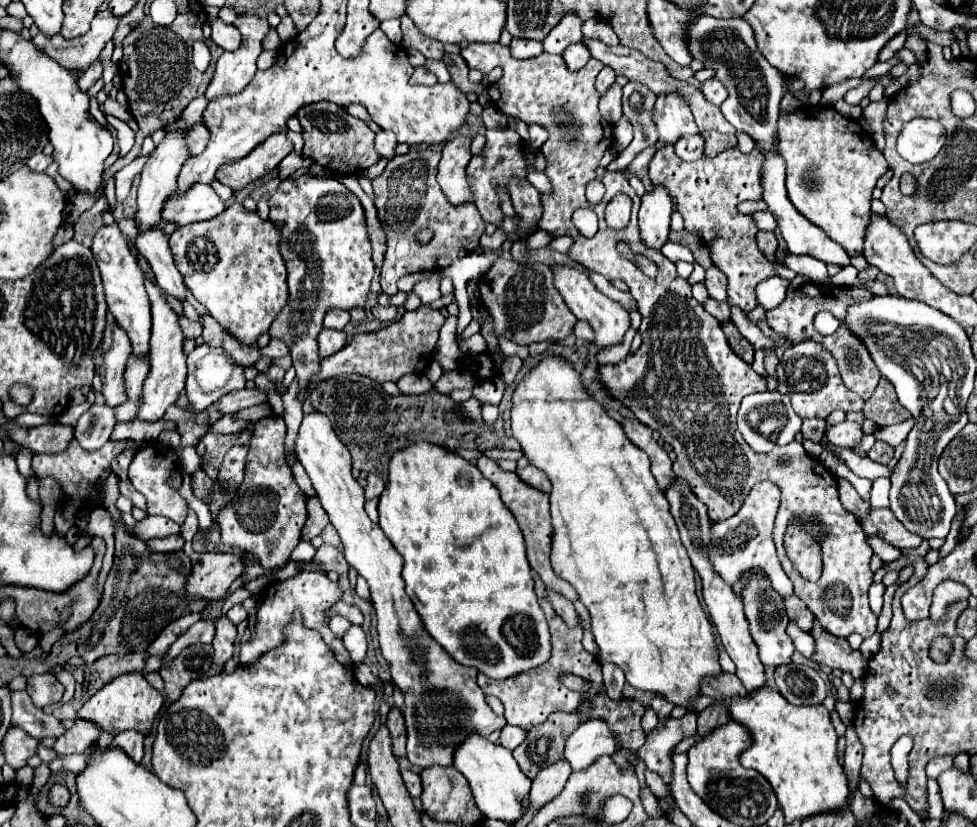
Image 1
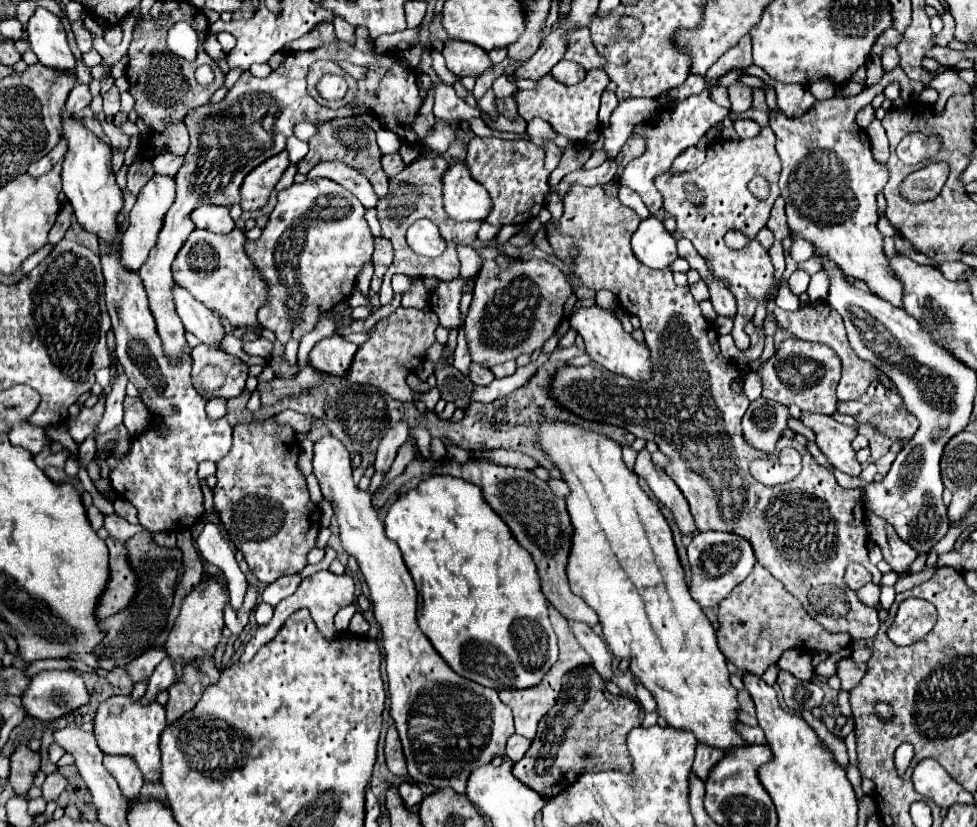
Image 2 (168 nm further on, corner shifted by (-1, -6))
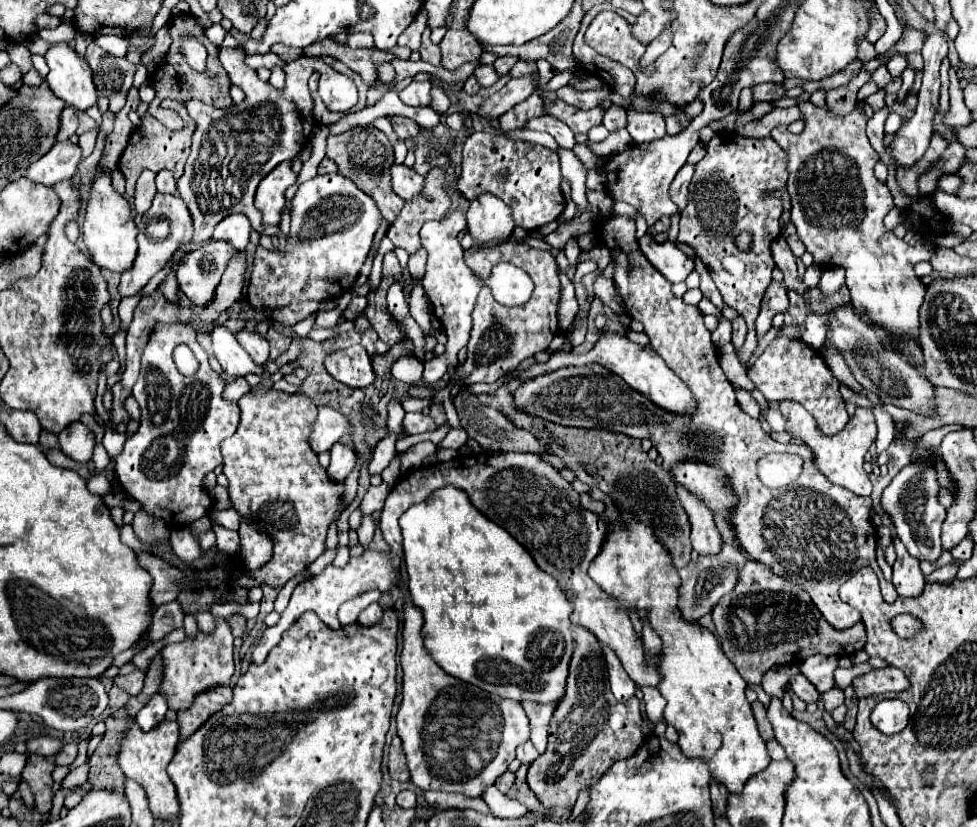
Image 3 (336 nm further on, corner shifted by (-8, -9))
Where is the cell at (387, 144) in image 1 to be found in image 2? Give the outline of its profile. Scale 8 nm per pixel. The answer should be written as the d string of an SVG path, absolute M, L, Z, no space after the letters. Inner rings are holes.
M396 152L396 154L386 154L386 156L382 156L382 168L384 168L386 176L388 176L388 178L392 178L392 176L400 174L406 166L404 166L404 162L402 162L400 154Z

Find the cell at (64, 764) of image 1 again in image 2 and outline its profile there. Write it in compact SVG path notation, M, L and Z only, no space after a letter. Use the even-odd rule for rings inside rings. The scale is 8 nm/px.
M104 756L104 768L116 778L124 798L134 802L144 784L140 770L136 770L136 762L124 756Z

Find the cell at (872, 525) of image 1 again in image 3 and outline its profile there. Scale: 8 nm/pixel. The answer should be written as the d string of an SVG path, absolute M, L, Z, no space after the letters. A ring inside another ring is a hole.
M893 537L897 561L893 565L893 585L901 597L917 597L925 587L925 577L919 569L919 559L907 555L899 537Z

